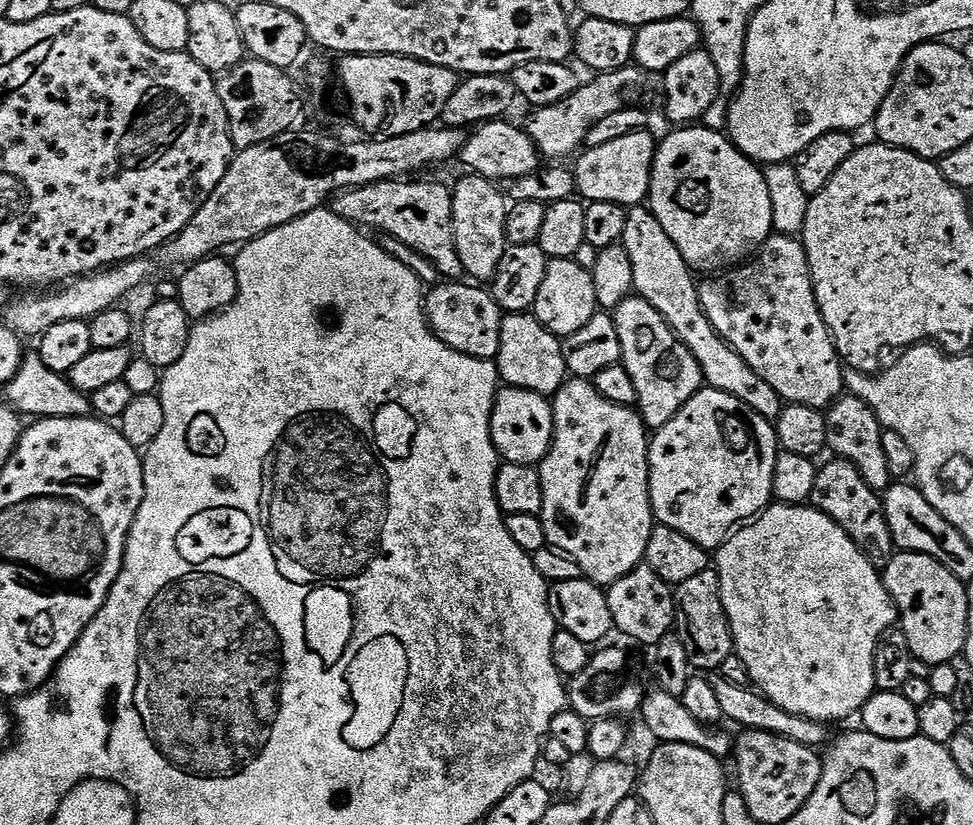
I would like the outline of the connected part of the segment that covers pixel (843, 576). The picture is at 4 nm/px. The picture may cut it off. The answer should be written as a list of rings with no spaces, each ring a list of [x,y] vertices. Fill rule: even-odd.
[[[783,502],[769,504],[755,520],[737,527],[732,535],[715,549],[714,567],[720,575],[722,606],[728,615],[728,625],[732,628],[734,654],[748,671],[749,681],[770,703],[806,720],[829,722],[828,720],[844,720],[847,716],[855,717],[864,703],[872,697],[873,692],[877,691],[875,662],[877,649],[882,644],[880,635],[891,624],[897,623],[898,613],[896,604],[884,585],[881,569],[872,564],[875,564],[873,557],[863,552],[852,541],[852,536],[846,534],[846,530],[842,530],[842,526],[838,526],[838,522],[834,522],[825,512],[819,512],[811,506],[793,506]]]

